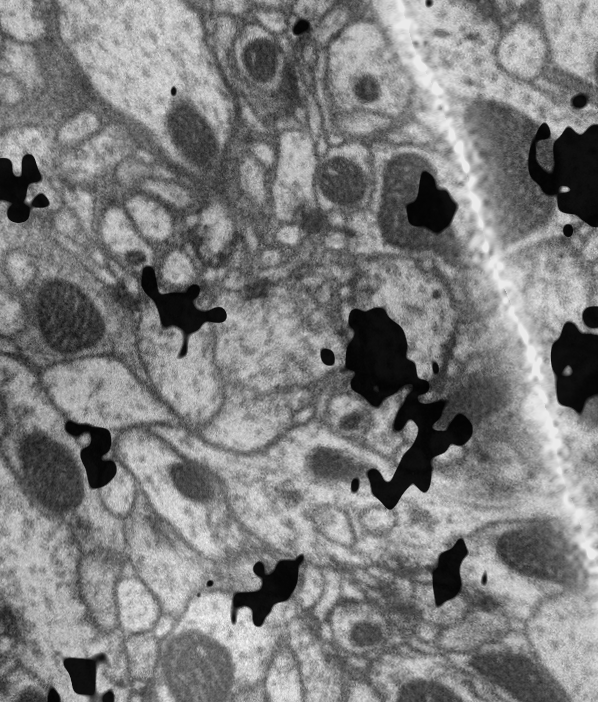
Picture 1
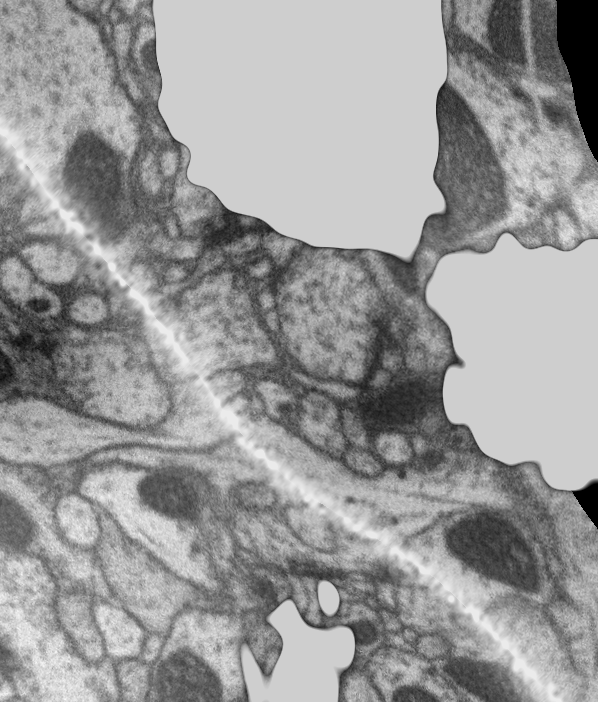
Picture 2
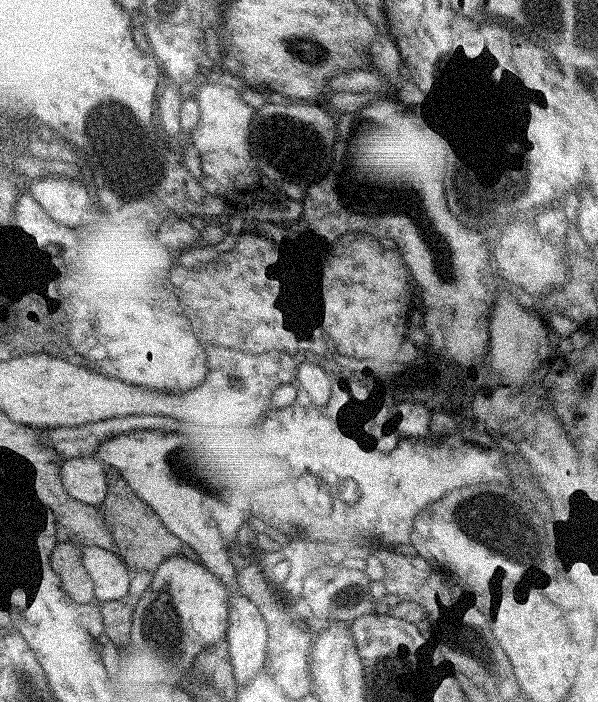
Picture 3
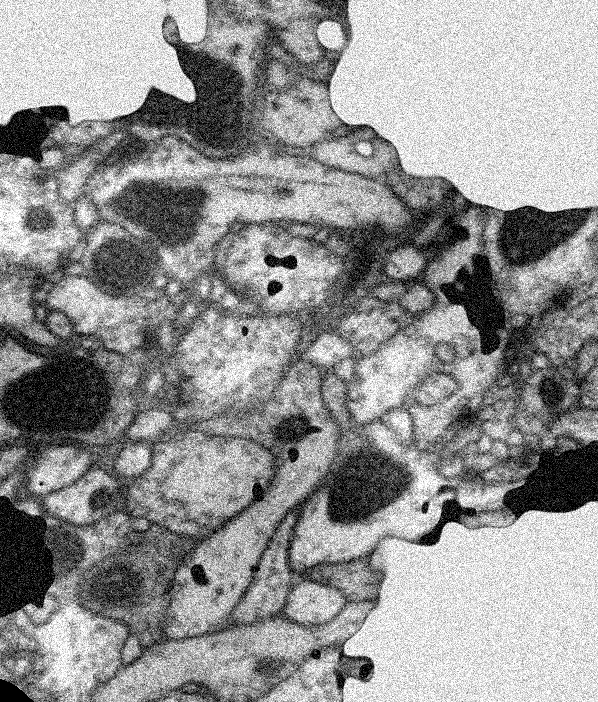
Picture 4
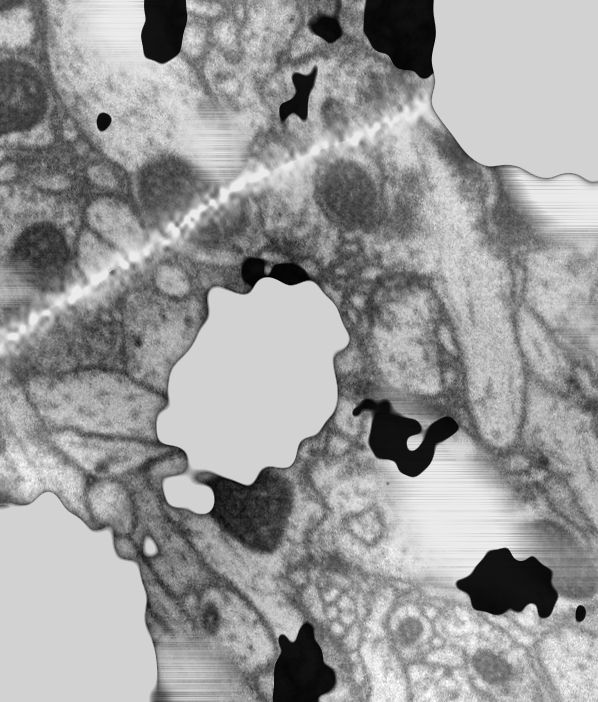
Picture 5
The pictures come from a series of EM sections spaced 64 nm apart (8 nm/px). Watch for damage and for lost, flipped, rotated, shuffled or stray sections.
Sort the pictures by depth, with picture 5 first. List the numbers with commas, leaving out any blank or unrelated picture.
5, 4, 3, 2, 1

